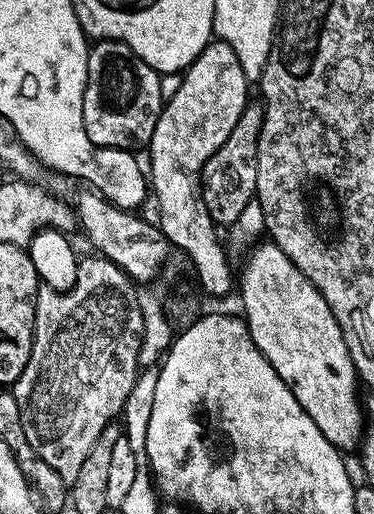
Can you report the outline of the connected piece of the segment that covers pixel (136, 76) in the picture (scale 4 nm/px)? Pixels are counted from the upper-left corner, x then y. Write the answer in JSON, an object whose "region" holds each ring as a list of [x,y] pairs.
{"region":[[[114,40],[96,41],[89,49],[87,58],[87,86],[83,94],[83,126],[87,126],[87,138],[91,138],[98,150],[138,150],[144,149],[155,131],[163,101],[160,96],[160,78],[157,72],[131,46]]]}

